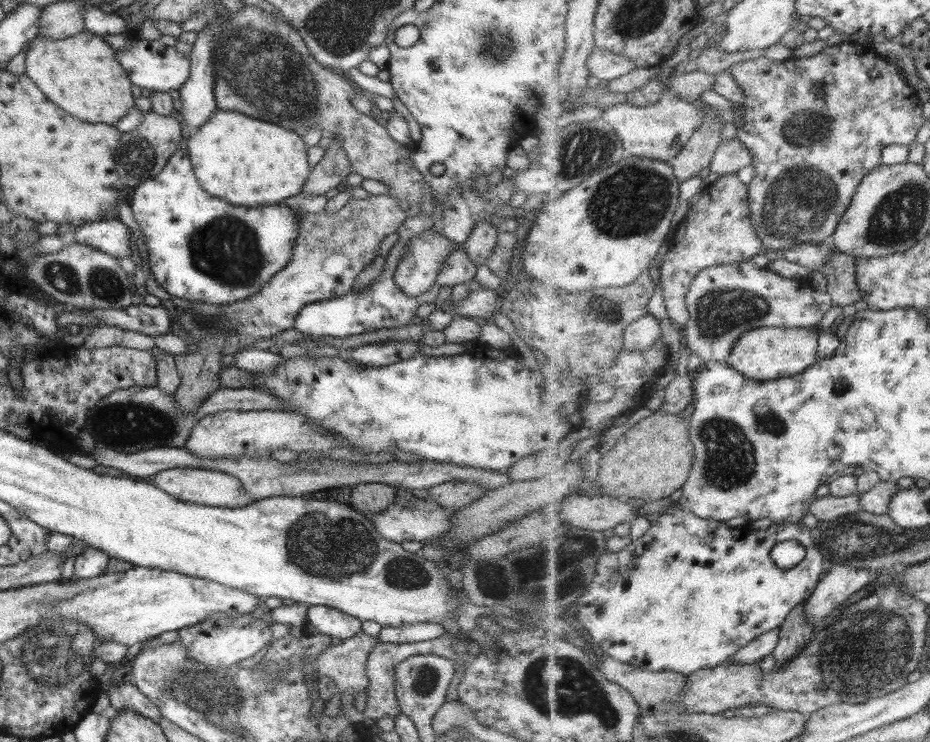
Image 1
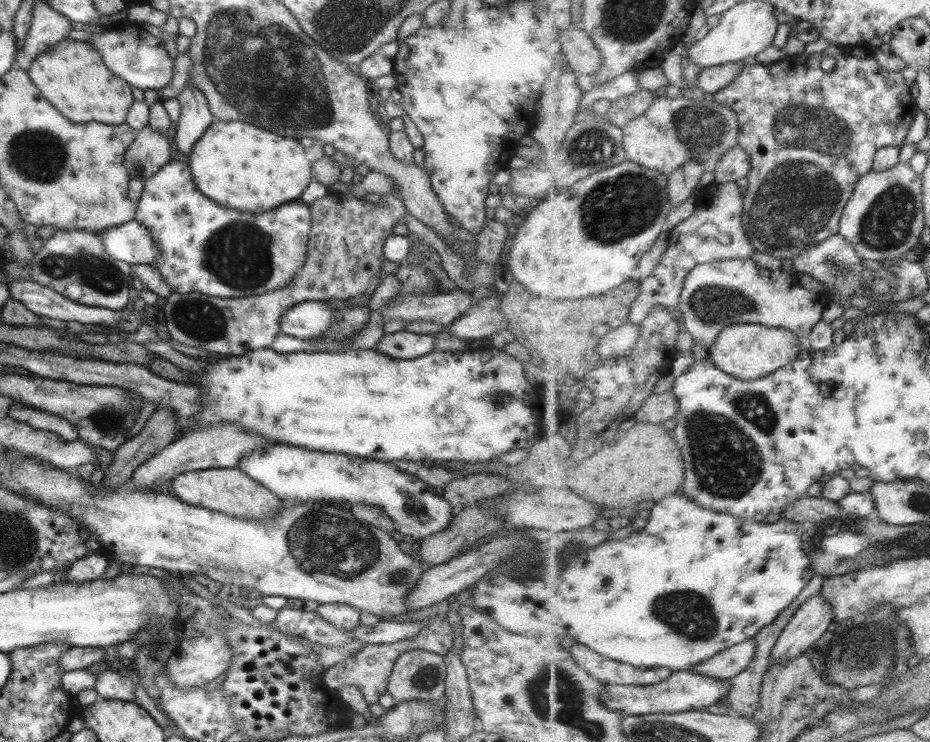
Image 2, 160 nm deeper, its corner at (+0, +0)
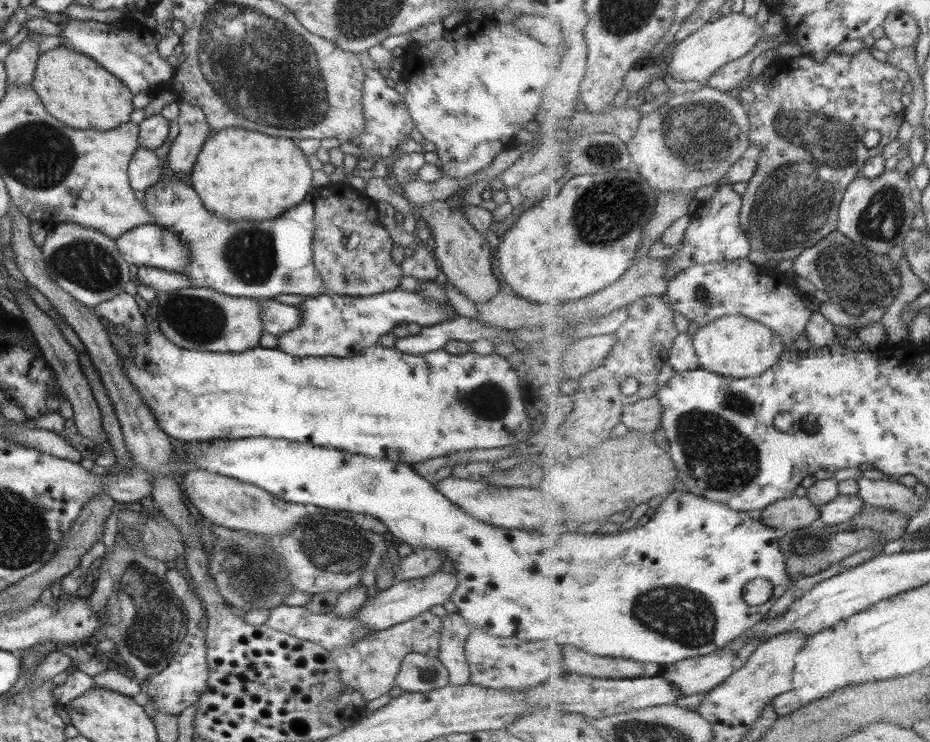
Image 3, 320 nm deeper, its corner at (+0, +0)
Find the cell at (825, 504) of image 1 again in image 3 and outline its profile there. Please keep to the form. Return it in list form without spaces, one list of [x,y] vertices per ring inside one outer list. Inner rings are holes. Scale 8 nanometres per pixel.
[[[795,495],[770,504],[756,515],[771,528],[797,530],[819,520],[821,511],[820,505],[815,504],[809,497]]]

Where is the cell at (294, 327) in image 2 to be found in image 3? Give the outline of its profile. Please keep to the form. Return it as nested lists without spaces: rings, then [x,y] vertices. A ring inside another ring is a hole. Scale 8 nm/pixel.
[[[260,299],[260,319],[263,333],[277,338],[299,326],[300,310],[297,306],[282,304],[274,299]]]

